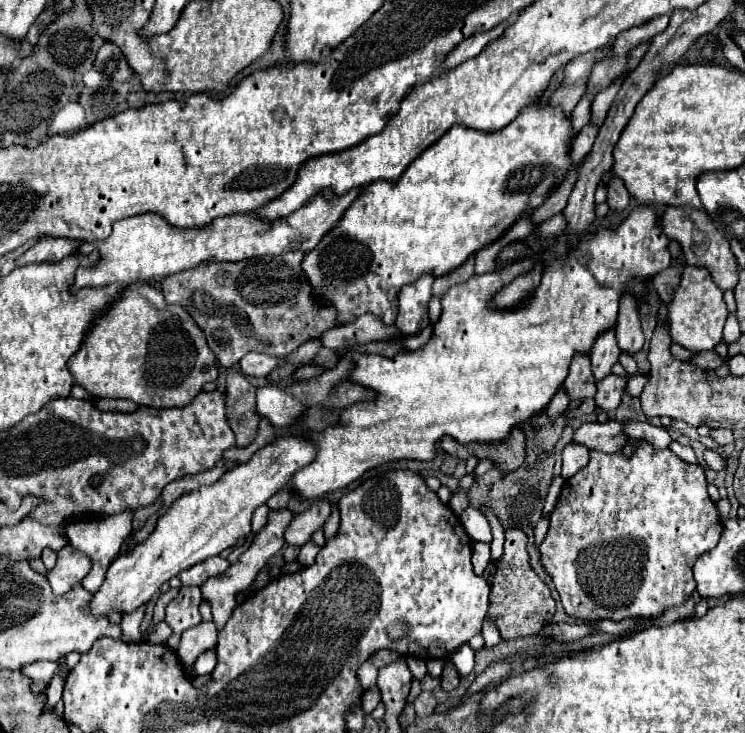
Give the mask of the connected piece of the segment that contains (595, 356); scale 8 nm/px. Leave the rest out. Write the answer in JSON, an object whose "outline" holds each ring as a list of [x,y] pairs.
{"outline":[[[607,329],[595,339],[591,347],[591,365],[593,365],[593,375],[597,381],[611,373],[611,367],[613,363],[617,363],[619,353],[621,349],[615,339],[615,329]]]}

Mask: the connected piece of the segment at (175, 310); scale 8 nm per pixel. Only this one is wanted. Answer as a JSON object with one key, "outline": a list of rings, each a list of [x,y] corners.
{"outline":[[[149,285],[127,287],[93,323],[95,325],[91,325],[91,331],[85,333],[79,351],[67,363],[75,385],[83,387],[91,397],[129,399],[139,407],[183,407],[201,391],[205,383],[217,379],[217,361],[215,355],[207,349],[203,331],[195,325],[189,313],[185,313],[183,307],[167,305],[161,289]]]}

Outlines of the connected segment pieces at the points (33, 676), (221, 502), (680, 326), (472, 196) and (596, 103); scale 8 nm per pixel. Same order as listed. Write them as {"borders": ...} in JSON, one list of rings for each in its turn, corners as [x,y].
{"borders":[[[[59,657],[57,661],[43,661],[43,663],[23,665],[19,671],[25,677],[31,679],[31,693],[35,693],[39,697],[39,695],[47,693],[51,681],[53,681],[53,675],[59,673],[61,677],[65,677],[67,665],[65,665],[65,657]]],[[[279,435],[273,443],[259,449],[247,463],[235,465],[219,481],[209,487],[185,493],[165,515],[159,517],[155,531],[129,553],[121,553],[109,567],[105,581],[89,601],[89,611],[95,617],[109,617],[111,613],[133,613],[153,599],[159,587],[173,575],[187,567],[219,555],[231,547],[239,537],[251,533],[253,511],[267,503],[277,491],[287,487],[291,477],[307,467],[317,455],[317,447],[303,435]]],[[[685,265],[681,273],[681,283],[667,303],[669,311],[669,335],[671,341],[681,345],[687,351],[701,353],[711,351],[721,341],[721,329],[727,319],[727,307],[723,301],[723,293],[717,289],[711,273],[701,267]]],[[[531,105],[527,113],[511,121],[503,133],[491,133],[487,137],[455,125],[443,141],[423,151],[395,185],[365,185],[339,223],[313,251],[305,253],[301,269],[313,287],[315,299],[323,307],[333,307],[341,325],[357,321],[363,313],[373,313],[385,325],[393,325],[401,287],[414,283],[429,271],[437,277],[453,271],[465,263],[471,253],[499,239],[523,211],[539,207],[549,197],[569,167],[567,139],[571,133],[569,117],[563,117],[559,109],[543,109],[537,105]]],[[[619,81],[619,85],[615,85],[615,89],[607,89],[607,93],[599,93],[599,97],[593,99],[593,105],[591,105],[591,121],[589,121],[589,125],[597,127],[599,123],[605,121],[607,111],[609,111],[609,105],[611,105],[611,101],[615,99],[619,87],[621,87],[621,81]]]]}

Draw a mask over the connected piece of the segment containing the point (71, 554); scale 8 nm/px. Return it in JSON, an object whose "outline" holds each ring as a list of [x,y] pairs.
{"outline":[[[63,547],[57,551],[57,565],[53,571],[49,571],[47,579],[51,583],[51,589],[55,595],[63,595],[73,589],[75,583],[81,583],[81,579],[91,571],[91,559],[73,547]]]}

